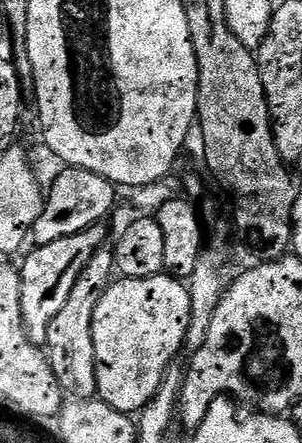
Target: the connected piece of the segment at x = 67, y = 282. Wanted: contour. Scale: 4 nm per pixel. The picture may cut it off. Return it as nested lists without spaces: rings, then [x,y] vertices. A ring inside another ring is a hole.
[[[106,225],[90,226],[73,236],[65,236],[65,240],[53,240],[53,244],[36,245],[35,251],[21,265],[21,310],[23,323],[27,329],[29,340],[38,346],[46,347],[49,336],[49,324],[53,324],[53,316],[65,308],[65,300],[69,300],[69,292],[73,292],[73,284],[83,275],[83,269],[93,260],[97,251],[104,249],[107,238]]]

